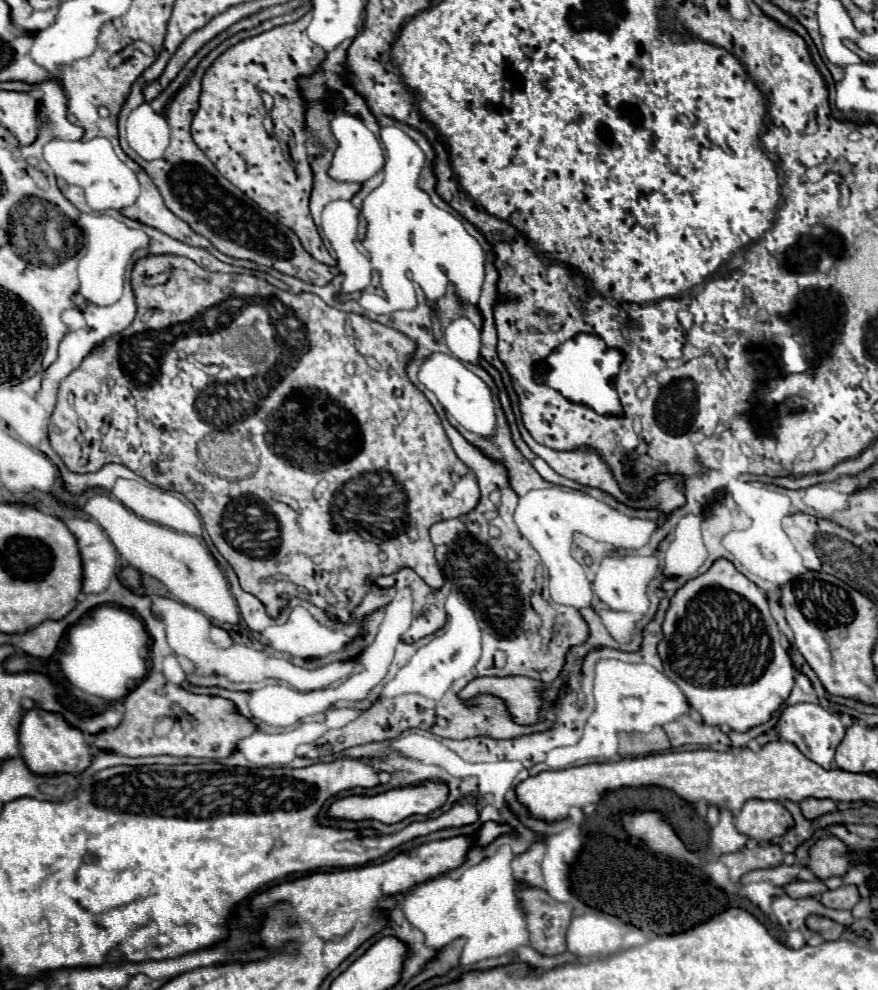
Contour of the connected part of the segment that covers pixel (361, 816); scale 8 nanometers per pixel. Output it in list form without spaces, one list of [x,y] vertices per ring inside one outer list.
[[[424,782],[420,786],[410,786],[410,788],[396,788],[396,790],[388,790],[384,794],[378,794],[378,796],[348,796],[348,798],[342,798],[342,800],[336,800],[328,814],[332,818],[348,818],[348,820],[380,820],[384,824],[396,824],[412,814],[430,814],[432,810],[440,808],[444,802],[446,802],[446,796],[448,796],[448,788],[440,782]]]

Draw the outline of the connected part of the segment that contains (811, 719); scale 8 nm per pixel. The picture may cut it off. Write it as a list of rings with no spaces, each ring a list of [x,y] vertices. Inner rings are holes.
[[[794,704],[794,706],[786,706],[778,726],[776,726],[778,734],[782,736],[782,740],[792,742],[806,758],[810,758],[812,762],[816,762],[818,766],[830,770],[834,766],[834,754],[838,744],[842,742],[846,728],[840,722],[840,718],[834,718],[834,714],[830,714],[828,710],[824,710],[820,704]]]

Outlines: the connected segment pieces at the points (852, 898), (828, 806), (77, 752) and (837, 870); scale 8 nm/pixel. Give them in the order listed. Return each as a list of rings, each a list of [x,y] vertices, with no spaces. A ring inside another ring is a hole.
[[[842,886],[836,890],[828,890],[820,896],[820,902],[834,910],[852,910],[858,900],[860,894],[856,886]]]
[[[806,798],[804,802],[800,802],[800,810],[804,814],[806,820],[816,820],[824,814],[830,814],[836,810],[836,804],[832,800],[824,800],[824,802],[816,802],[816,798]]]
[[[32,708],[24,714],[22,726],[20,726],[20,744],[22,744],[20,756],[26,762],[28,770],[36,776],[56,776],[56,774],[78,776],[92,762],[90,748],[84,744],[82,732],[76,728],[70,728],[60,714],[44,712],[38,708]]]
[[[830,836],[826,840],[818,840],[810,848],[808,868],[820,880],[826,880],[830,876],[844,876],[848,872],[848,868],[850,868],[848,852],[850,852],[850,848],[840,838]]]

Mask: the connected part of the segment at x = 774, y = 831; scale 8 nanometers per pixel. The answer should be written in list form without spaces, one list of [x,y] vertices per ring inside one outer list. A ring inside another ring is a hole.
[[[746,802],[736,814],[736,830],[758,844],[784,836],[792,826],[790,812],[778,802]]]

